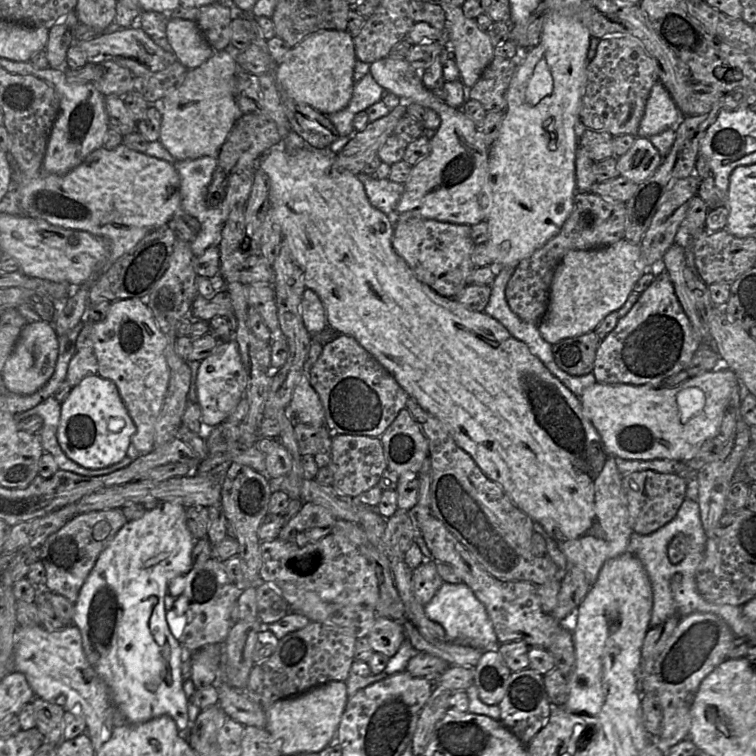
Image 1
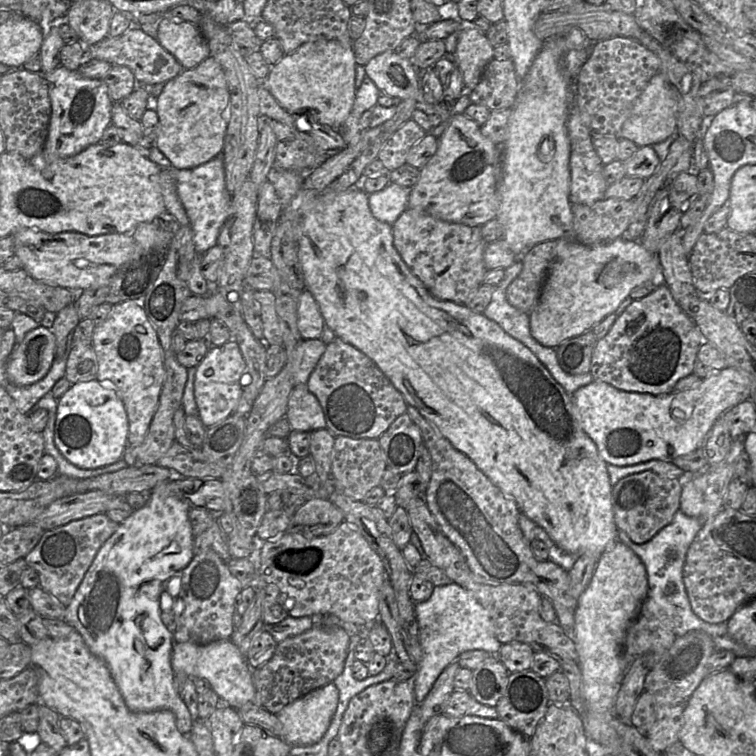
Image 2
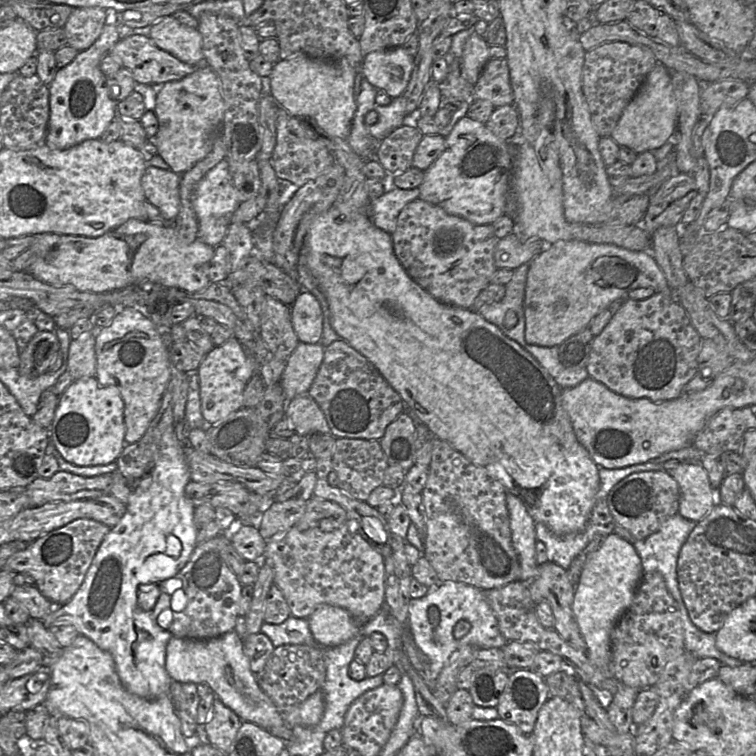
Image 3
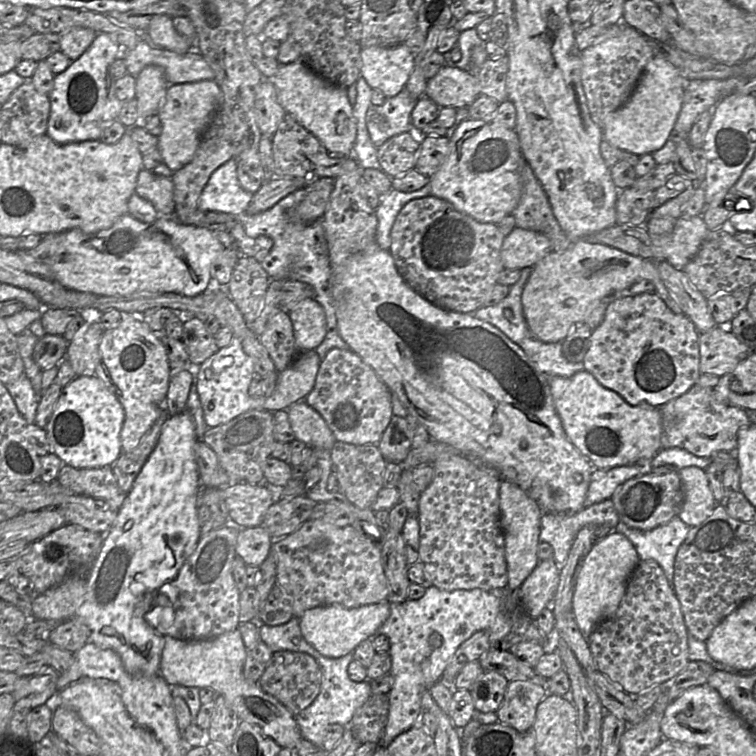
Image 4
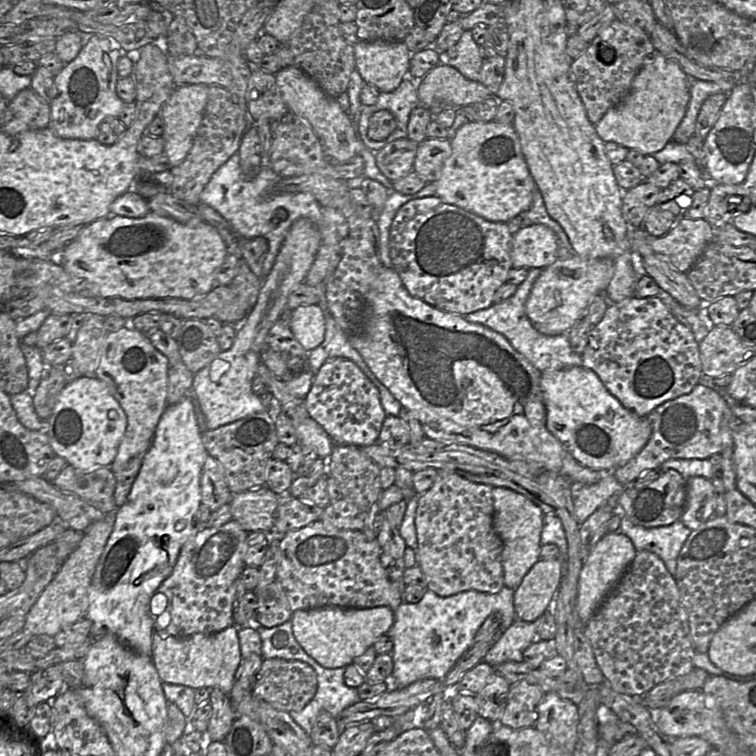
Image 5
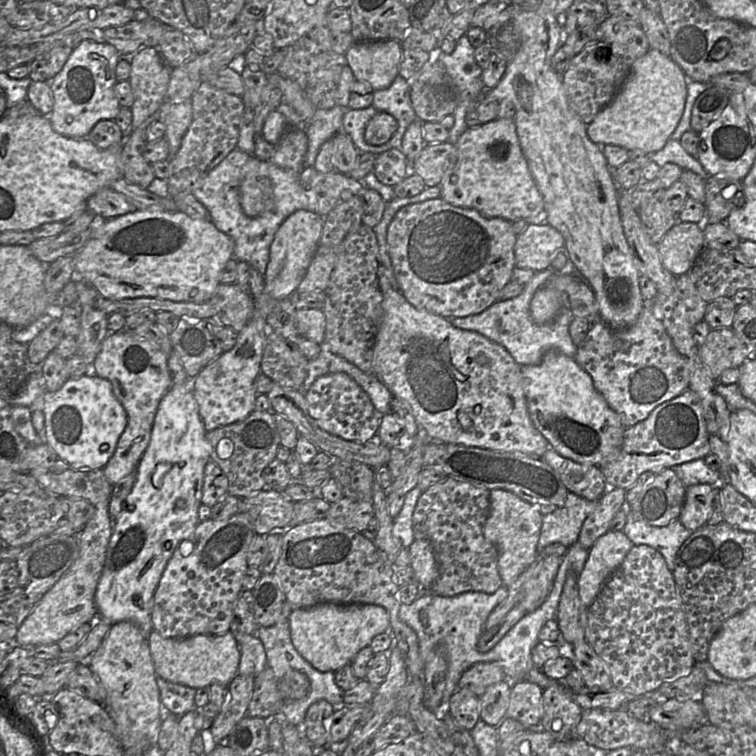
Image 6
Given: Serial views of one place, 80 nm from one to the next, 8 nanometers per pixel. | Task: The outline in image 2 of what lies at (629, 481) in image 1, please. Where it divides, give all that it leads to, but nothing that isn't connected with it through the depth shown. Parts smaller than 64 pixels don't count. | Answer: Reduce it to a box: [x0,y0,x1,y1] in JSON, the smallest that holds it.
[612,470,682,543]

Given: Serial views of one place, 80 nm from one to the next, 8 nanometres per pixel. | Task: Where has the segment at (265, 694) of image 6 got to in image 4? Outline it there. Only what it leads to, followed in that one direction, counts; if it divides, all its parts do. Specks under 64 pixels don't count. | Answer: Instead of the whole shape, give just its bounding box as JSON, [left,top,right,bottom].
[258,651,321,715]

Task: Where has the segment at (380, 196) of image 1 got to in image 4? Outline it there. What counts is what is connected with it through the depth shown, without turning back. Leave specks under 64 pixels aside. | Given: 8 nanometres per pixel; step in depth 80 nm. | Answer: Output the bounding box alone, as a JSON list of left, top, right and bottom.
[375,183,430,250]

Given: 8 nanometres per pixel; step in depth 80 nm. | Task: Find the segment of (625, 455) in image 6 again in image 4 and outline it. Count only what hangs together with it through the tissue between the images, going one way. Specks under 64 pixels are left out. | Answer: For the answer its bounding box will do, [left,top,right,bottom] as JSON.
[659,384,752,457]

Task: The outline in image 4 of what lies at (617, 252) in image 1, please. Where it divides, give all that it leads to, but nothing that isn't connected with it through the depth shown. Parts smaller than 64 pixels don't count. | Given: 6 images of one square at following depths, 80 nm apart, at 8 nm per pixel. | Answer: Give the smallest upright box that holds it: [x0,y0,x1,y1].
[522,239,683,343]

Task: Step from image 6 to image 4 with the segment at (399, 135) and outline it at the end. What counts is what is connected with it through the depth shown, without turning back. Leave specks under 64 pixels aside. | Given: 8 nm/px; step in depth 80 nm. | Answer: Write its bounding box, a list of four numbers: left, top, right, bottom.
[366,87,416,141]

